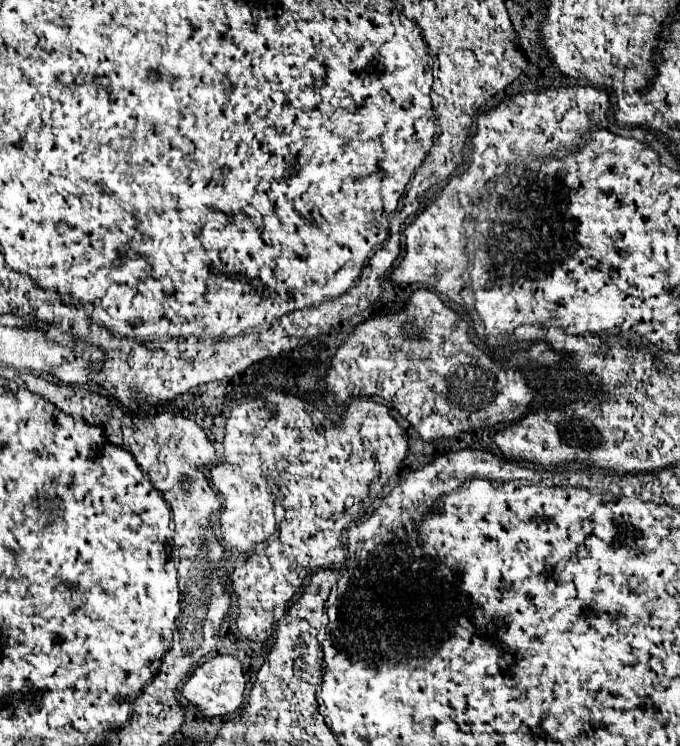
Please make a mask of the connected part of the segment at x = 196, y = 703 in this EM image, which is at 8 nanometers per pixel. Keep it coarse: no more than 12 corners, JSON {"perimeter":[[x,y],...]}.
{"perimeter":[[218,655],[200,665],[182,697],[200,719],[234,713],[244,701],[242,663]]}

